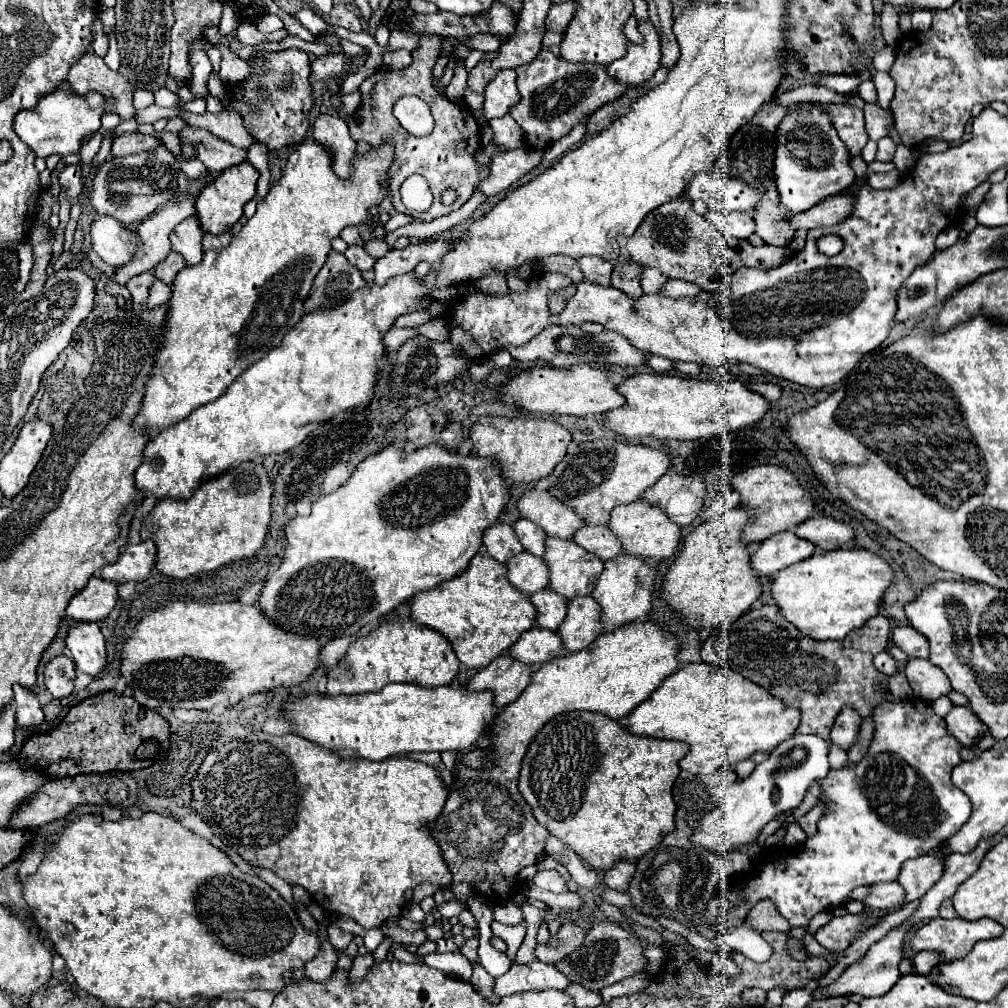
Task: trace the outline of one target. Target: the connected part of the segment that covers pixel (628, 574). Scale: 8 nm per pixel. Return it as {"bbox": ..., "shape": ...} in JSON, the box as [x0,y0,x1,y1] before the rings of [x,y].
{"bbox":[592,554,656,632],"shape":[[[620,554],[608,562],[604,562],[604,572],[600,574],[596,588],[592,590],[592,598],[600,606],[600,620],[602,620],[602,632],[612,632],[614,628],[620,628],[624,624],[642,620],[650,612],[650,602],[654,594],[654,578],[656,578],[656,566],[648,560]]]}

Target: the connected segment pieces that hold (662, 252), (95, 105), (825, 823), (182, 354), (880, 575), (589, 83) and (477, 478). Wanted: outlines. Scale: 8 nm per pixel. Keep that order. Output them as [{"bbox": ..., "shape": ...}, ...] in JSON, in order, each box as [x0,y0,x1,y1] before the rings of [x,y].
[{"bbox":[620,198,792,292],"shape":[[[688,198],[668,202],[654,212],[650,212],[638,226],[632,238],[620,236],[620,246],[630,254],[630,258],[642,266],[658,268],[668,278],[682,278],[698,284],[706,292],[718,292],[730,284],[732,274],[740,266],[752,266],[770,270],[792,258],[786,248],[760,246],[754,248],[748,240],[726,240],[710,222],[694,212]]]},{"bbox":[14,88,104,158],"shape":[[[58,88],[52,94],[40,98],[36,110],[22,110],[14,118],[14,132],[36,152],[46,158],[50,154],[76,154],[82,148],[82,140],[100,130],[100,116],[104,114],[104,96],[88,92],[88,96],[76,96],[72,90]]]},{"bbox":[702,702,970,934],"shape":[[[884,702],[874,710],[874,724],[876,734],[866,756],[858,764],[846,762],[844,768],[830,770],[824,780],[818,780],[820,796],[824,798],[824,816],[818,820],[818,834],[814,838],[808,838],[802,846],[794,848],[794,852],[786,850],[788,854],[776,856],[764,866],[758,866],[760,870],[752,872],[752,876],[736,880],[748,900],[744,906],[726,910],[722,898],[718,894],[712,896],[702,916],[716,928],[718,934],[726,934],[730,928],[742,924],[750,908],[762,898],[772,900],[778,906],[778,912],[792,926],[806,926],[818,912],[834,910],[848,902],[848,894],[856,886],[896,880],[900,874],[900,866],[906,860],[938,850],[970,818],[970,798],[950,780],[952,768],[962,762],[958,752],[962,744],[948,732],[944,718],[934,714],[928,702]]]},{"bbox":[136,140,394,428],"shape":[[[308,140],[308,142],[302,142],[288,158],[286,166],[284,166],[284,172],[282,172],[282,178],[270,188],[268,196],[258,202],[258,210],[256,214],[242,226],[242,230],[234,236],[232,244],[222,248],[222,250],[208,250],[204,252],[204,260],[196,266],[188,266],[184,268],[184,272],[180,272],[174,280],[174,288],[172,288],[172,298],[168,300],[170,304],[170,310],[168,310],[168,324],[166,324],[166,332],[164,332],[164,344],[162,348],[158,350],[158,356],[156,356],[156,364],[154,364],[154,372],[152,372],[152,378],[148,380],[146,384],[146,394],[144,394],[144,400],[142,400],[142,408],[140,408],[140,416],[136,416],[136,426],[142,426],[142,428],[168,428],[180,420],[184,420],[190,412],[194,412],[196,408],[208,404],[208,402],[214,402],[216,398],[220,398],[226,388],[236,380],[236,376],[240,376],[240,372],[244,372],[248,366],[252,366],[254,362],[258,362],[260,358],[264,358],[266,352],[270,352],[272,348],[276,348],[284,334],[290,332],[294,328],[294,324],[302,318],[302,306],[304,306],[304,300],[308,298],[308,292],[310,292],[310,286],[316,278],[316,274],[320,272],[320,268],[324,266],[326,258],[328,258],[328,252],[332,250],[330,242],[332,238],[340,236],[340,232],[346,228],[346,226],[366,226],[374,236],[382,236],[382,228],[380,226],[374,226],[372,224],[372,218],[370,218],[370,208],[372,206],[380,206],[380,202],[388,196],[388,188],[384,188],[382,184],[388,182],[388,170],[390,166],[394,164],[394,152],[392,152],[392,144],[382,144],[382,146],[376,146],[376,148],[370,148],[366,154],[356,154],[352,158],[352,166],[354,166],[354,172],[350,174],[350,178],[340,178],[338,174],[334,174],[332,170],[332,154],[326,146],[322,146],[320,142],[316,140]]]},{"bbox":[772,548,894,640],"shape":[[[852,548],[814,552],[808,560],[796,562],[772,578],[772,598],[784,618],[804,636],[814,640],[842,640],[850,630],[864,626],[878,614],[884,590],[892,584],[894,572],[880,556]]]},{"bbox":[510,50,626,148],"shape":[[[542,50],[530,64],[516,68],[516,82],[522,100],[510,110],[510,116],[522,126],[530,148],[548,148],[552,142],[566,136],[586,114],[598,110],[606,102],[614,102],[626,92],[624,84],[612,80],[602,64],[572,64]]]},{"bbox":[258,444,510,644],"shape":[[[430,444],[430,446],[420,448],[416,452],[410,452],[410,454],[406,454],[404,450],[398,450],[394,446],[386,446],[382,452],[362,460],[358,464],[358,468],[354,470],[354,474],[350,476],[350,480],[344,486],[340,486],[336,492],[314,500],[310,516],[304,516],[304,518],[296,516],[294,520],[290,520],[286,524],[284,530],[286,530],[288,546],[284,550],[282,564],[276,572],[272,572],[266,578],[264,588],[260,592],[260,598],[258,598],[258,606],[268,616],[268,620],[272,620],[272,624],[280,626],[286,632],[298,634],[298,636],[318,638],[320,644],[326,644],[332,638],[340,638],[340,636],[356,636],[362,626],[366,626],[372,620],[378,620],[386,612],[392,612],[398,604],[410,600],[414,594],[436,588],[438,584],[446,582],[448,578],[462,574],[468,568],[468,562],[472,560],[472,556],[480,550],[484,530],[490,524],[498,522],[498,516],[504,510],[508,498],[510,498],[510,494],[508,494],[508,488],[504,484],[504,478],[500,476],[500,468],[490,458],[476,458],[474,454],[460,456],[456,452],[448,452],[446,448],[442,448],[438,444]]]}]

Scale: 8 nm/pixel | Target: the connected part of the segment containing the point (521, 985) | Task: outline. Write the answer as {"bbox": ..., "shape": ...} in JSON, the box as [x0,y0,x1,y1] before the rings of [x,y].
{"bbox":[494,962,570,996],"shape":[[[528,962],[528,964],[512,964],[512,968],[494,980],[494,994],[496,996],[508,996],[516,992],[528,990],[546,990],[556,988],[564,990],[570,984],[570,980],[560,974],[554,966],[544,962]]]}

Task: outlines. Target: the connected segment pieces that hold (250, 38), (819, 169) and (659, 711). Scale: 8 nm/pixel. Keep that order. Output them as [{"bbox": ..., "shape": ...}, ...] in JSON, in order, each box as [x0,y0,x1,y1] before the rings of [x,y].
[{"bbox":[236,22,286,44],"shape":[[[244,22],[244,24],[238,26],[236,34],[242,44],[260,44],[260,42],[280,42],[286,36],[286,30],[278,30],[278,32],[272,32],[272,34],[264,34],[256,26]]]},{"bbox":[776,104,856,212],"shape":[[[814,104],[808,108],[788,108],[788,116],[784,116],[780,128],[776,130],[776,190],[778,202],[790,212],[806,212],[820,200],[840,194],[850,188],[856,174],[850,166],[850,152],[844,142],[838,138],[836,128],[826,112],[818,110]]]},{"bbox":[626,664,800,774],"shape":[[[686,664],[670,674],[654,694],[638,704],[626,722],[634,736],[688,742],[690,750],[680,768],[692,774],[712,774],[724,764],[736,764],[754,752],[772,752],[788,740],[800,724],[800,712],[768,694],[744,676],[712,664]]]}]

